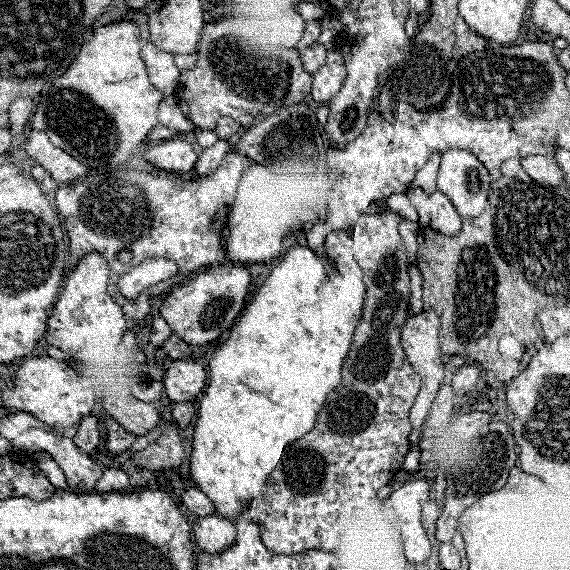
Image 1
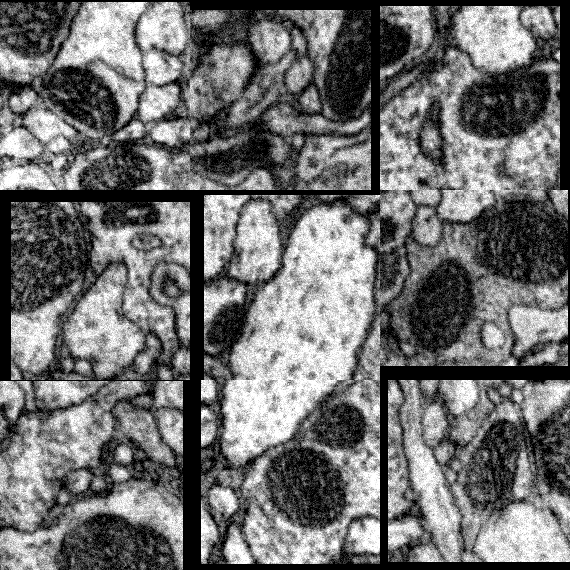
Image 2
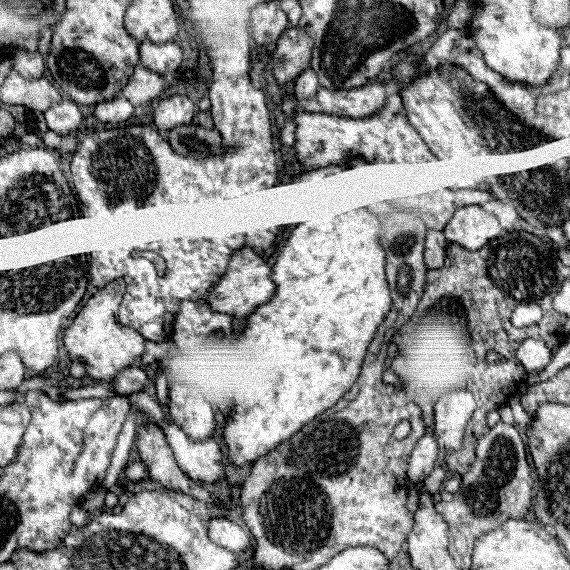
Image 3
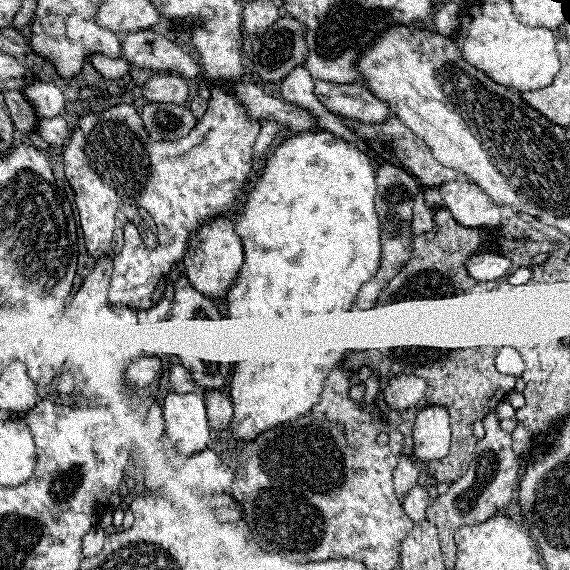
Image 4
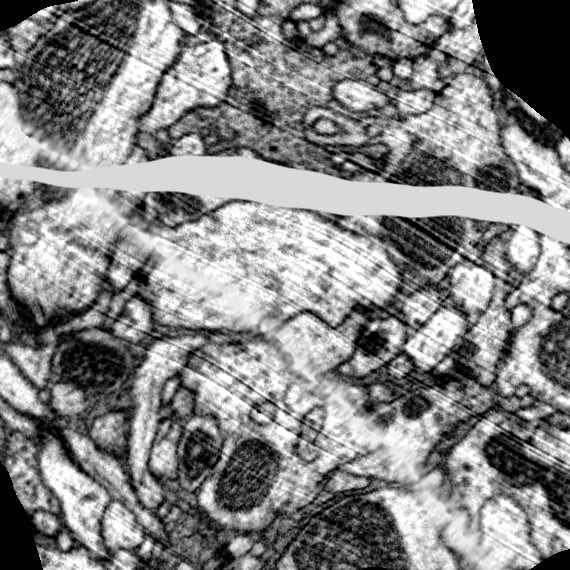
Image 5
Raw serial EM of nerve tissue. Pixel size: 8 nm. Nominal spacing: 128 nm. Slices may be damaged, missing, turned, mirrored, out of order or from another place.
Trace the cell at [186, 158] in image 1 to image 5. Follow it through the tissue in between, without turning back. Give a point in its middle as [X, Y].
[164, 458]

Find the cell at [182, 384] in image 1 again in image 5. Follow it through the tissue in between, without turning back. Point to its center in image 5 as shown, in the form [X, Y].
[435, 339]

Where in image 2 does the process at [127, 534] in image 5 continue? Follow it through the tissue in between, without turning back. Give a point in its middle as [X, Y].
[162, 26]

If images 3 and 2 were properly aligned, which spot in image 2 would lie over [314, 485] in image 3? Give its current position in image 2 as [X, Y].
[322, 462]

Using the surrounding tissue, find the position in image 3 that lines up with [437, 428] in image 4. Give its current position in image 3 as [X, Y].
[452, 421]

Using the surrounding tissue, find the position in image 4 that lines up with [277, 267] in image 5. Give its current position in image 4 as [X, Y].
[300, 268]

